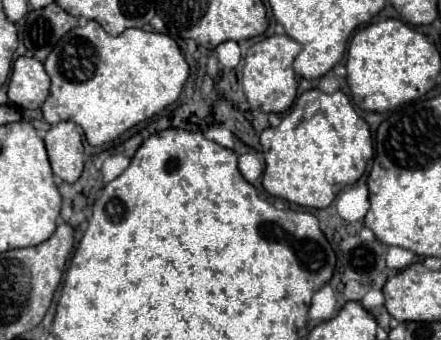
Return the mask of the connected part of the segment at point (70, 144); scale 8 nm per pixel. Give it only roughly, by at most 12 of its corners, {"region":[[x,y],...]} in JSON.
{"region":[[73,121],[45,135],[53,173],[75,183],[83,173],[83,131]]}

